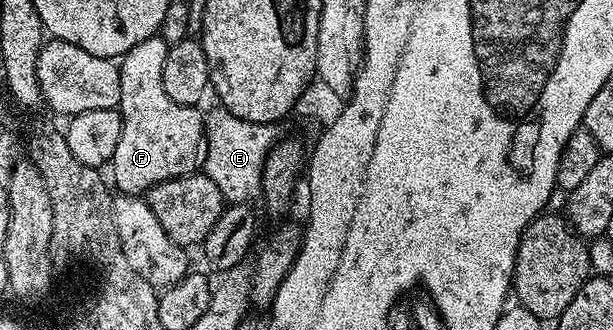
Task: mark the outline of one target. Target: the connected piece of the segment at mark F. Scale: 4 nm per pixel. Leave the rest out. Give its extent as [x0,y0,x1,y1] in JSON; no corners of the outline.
[110,35,208,196]

